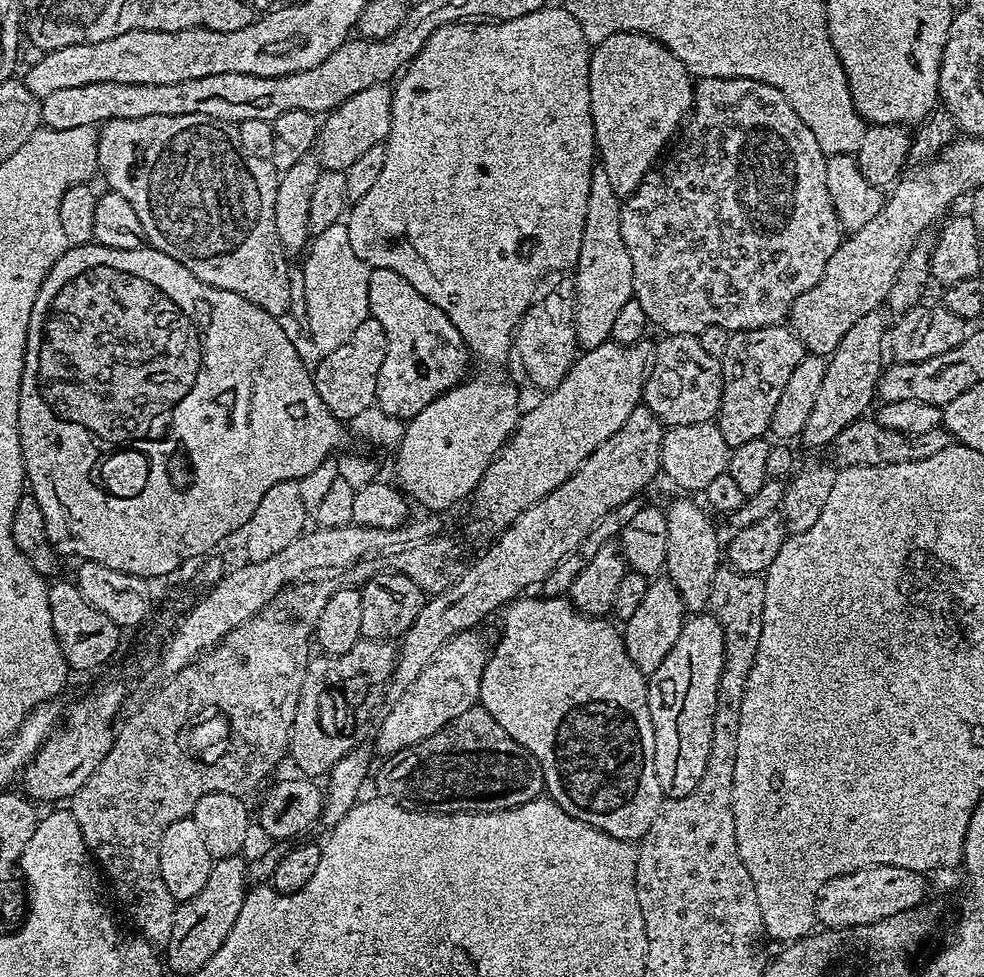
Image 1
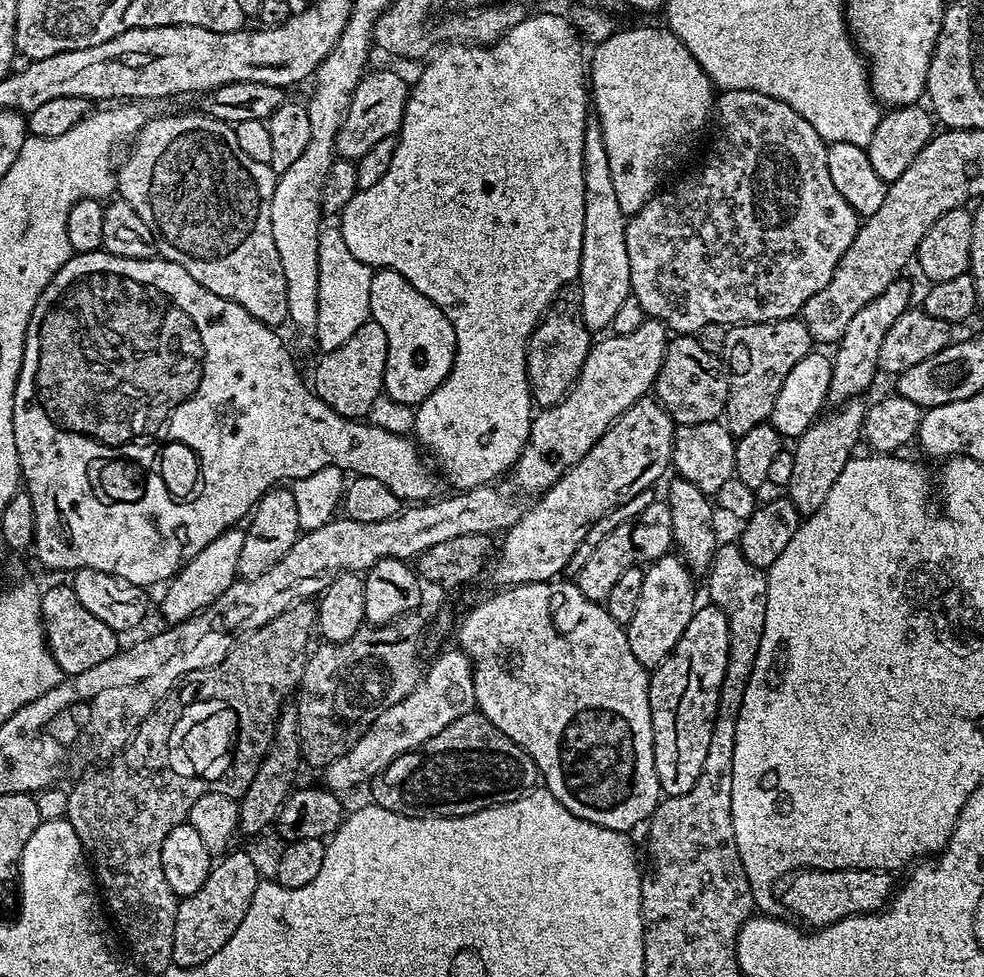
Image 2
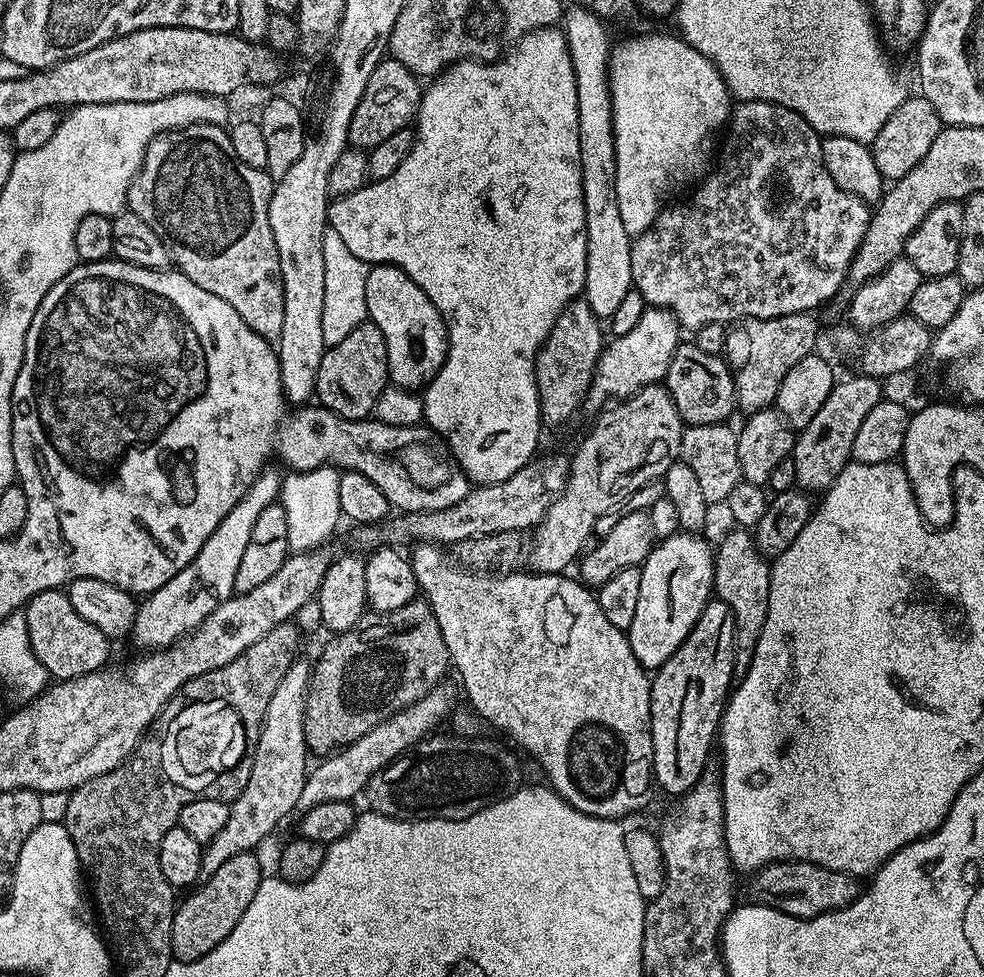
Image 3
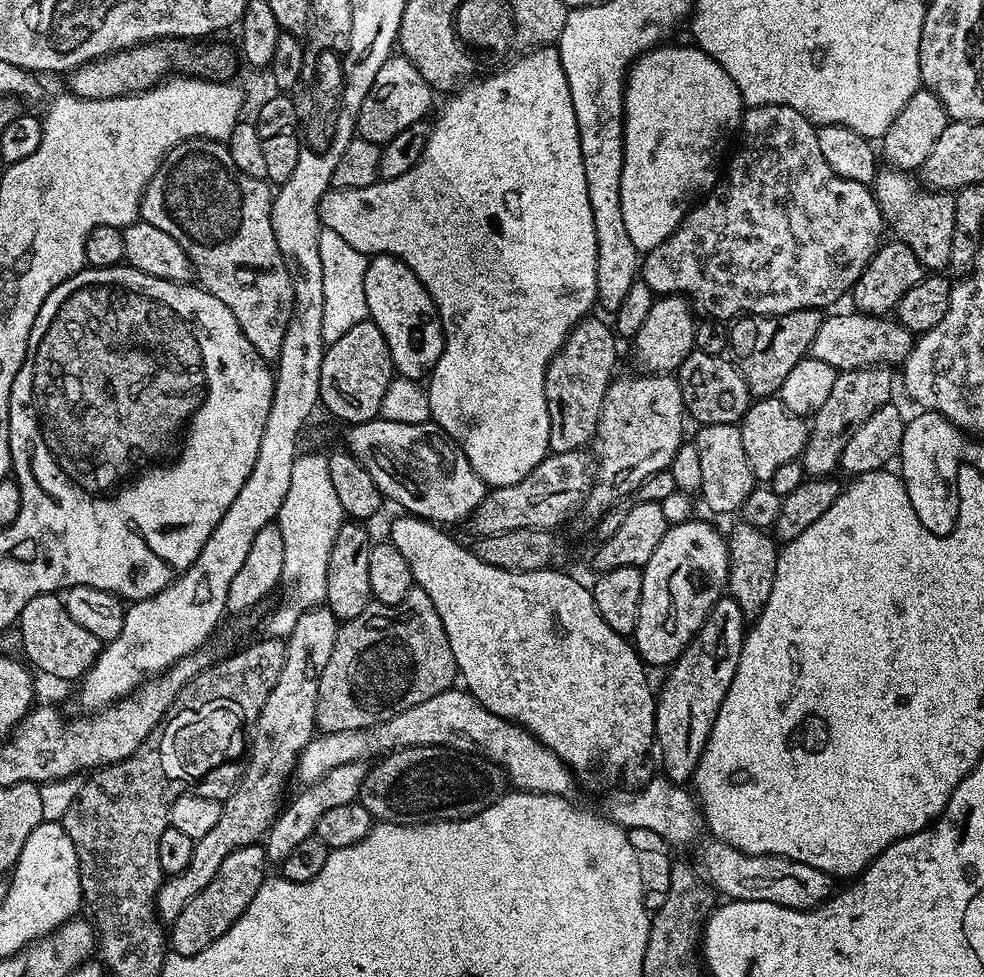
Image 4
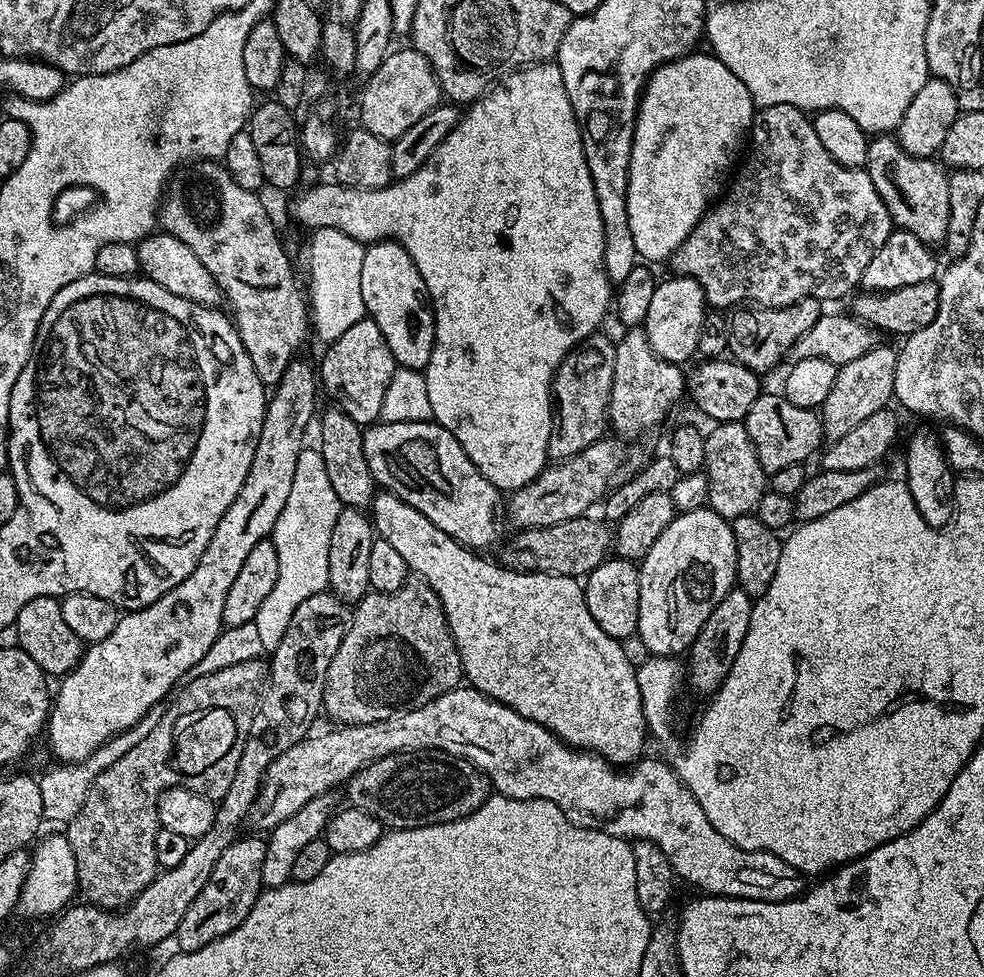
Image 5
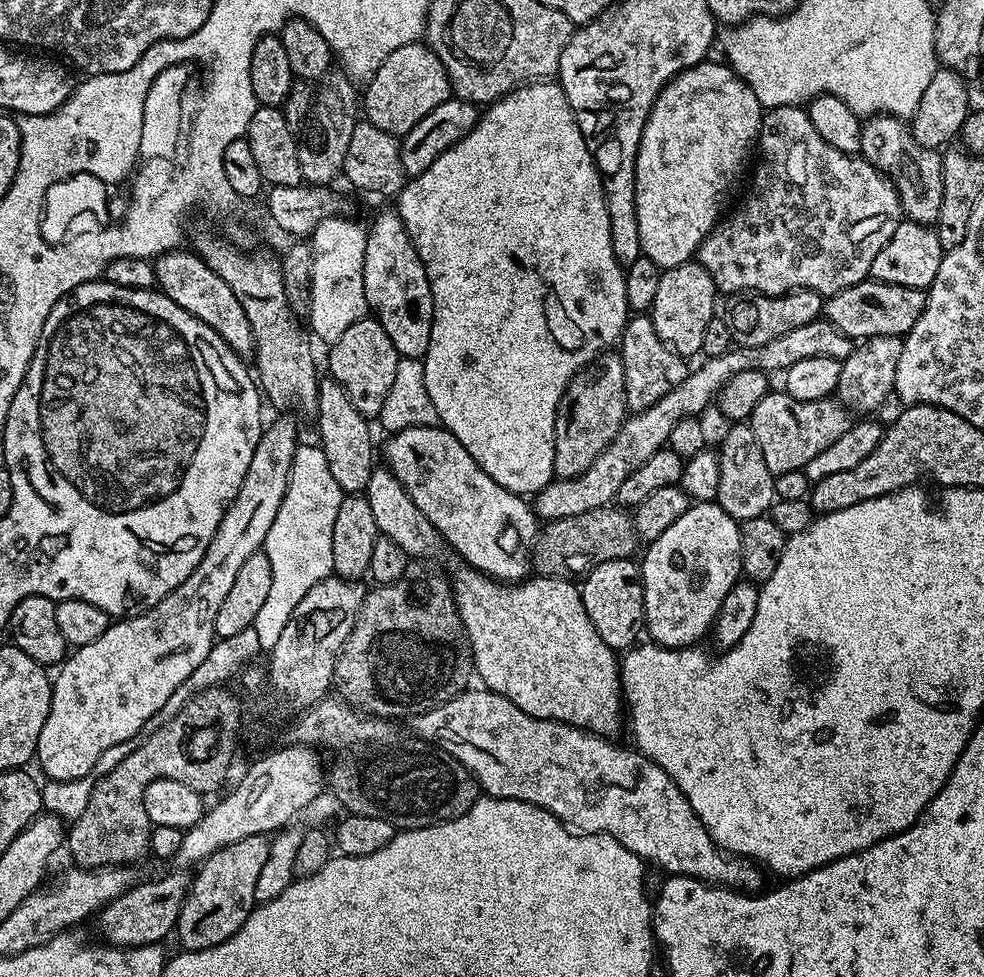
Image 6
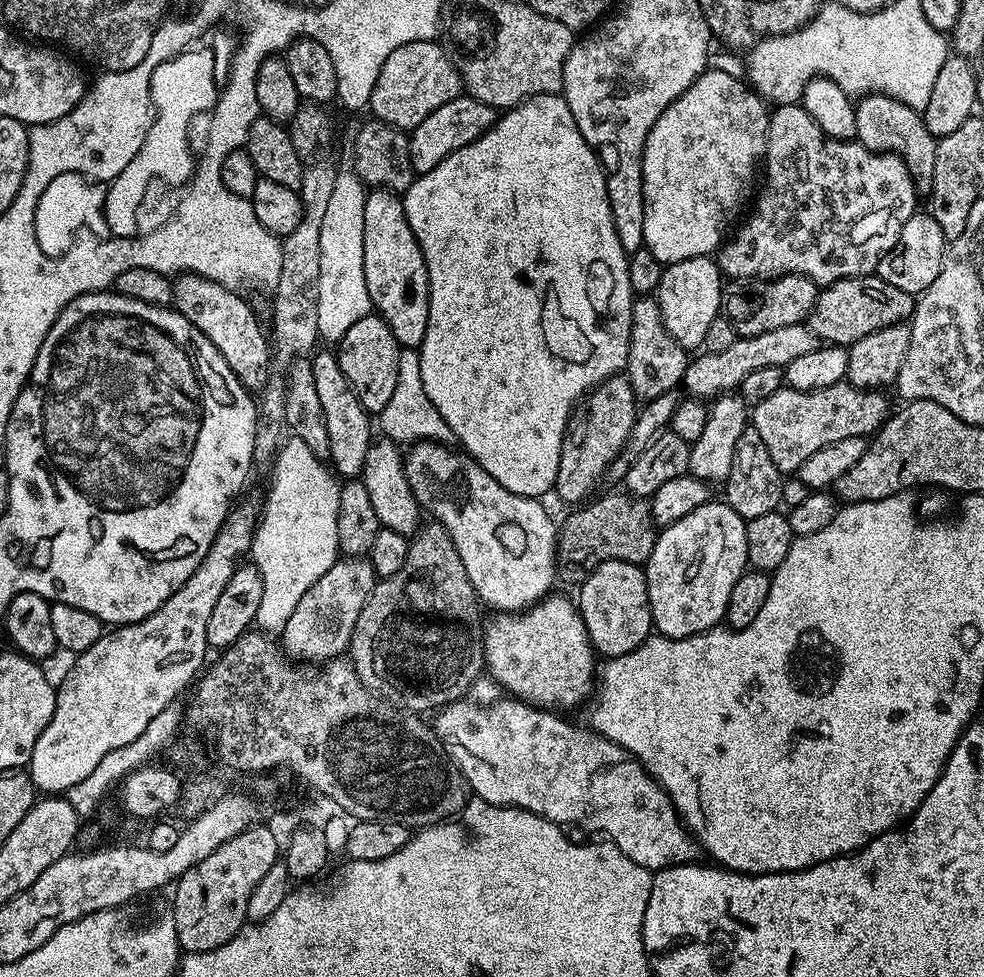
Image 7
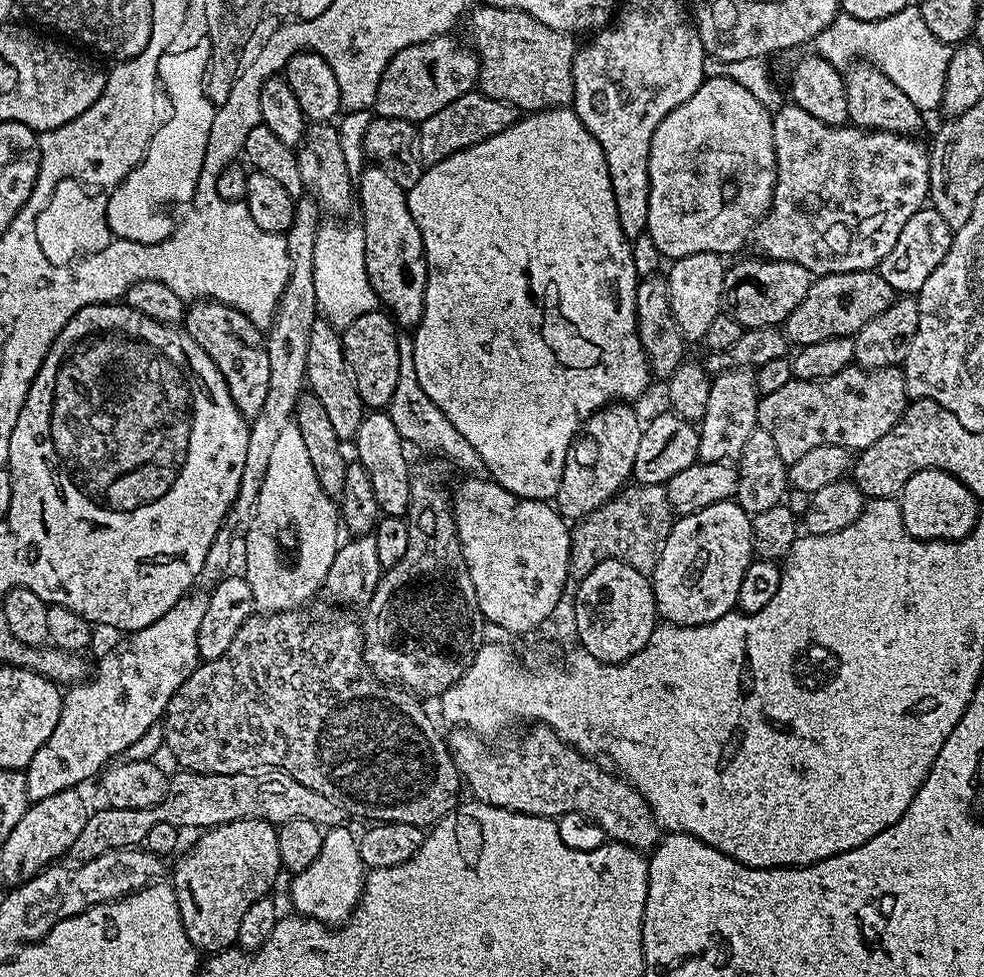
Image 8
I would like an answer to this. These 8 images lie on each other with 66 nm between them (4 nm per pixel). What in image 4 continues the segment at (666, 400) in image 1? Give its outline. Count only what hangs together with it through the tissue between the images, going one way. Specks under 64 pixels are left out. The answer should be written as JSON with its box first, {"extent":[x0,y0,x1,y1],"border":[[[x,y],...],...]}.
{"extent":[678,351,750,425],"border":[[[692,351],[678,370],[685,413],[697,420],[697,425],[734,424],[743,420],[750,403],[750,393],[735,363],[724,356]]]}

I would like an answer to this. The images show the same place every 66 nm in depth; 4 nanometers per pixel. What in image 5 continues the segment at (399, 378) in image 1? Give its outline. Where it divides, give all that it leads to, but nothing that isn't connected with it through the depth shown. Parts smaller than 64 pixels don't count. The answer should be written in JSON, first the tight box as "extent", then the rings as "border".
{"extent":[362,240,436,369],"border":[[[377,240],[367,245],[362,258],[362,302],[367,315],[382,330],[390,354],[401,368],[427,369],[436,345],[436,314],[428,298],[428,287],[422,282],[414,258],[397,240]]]}

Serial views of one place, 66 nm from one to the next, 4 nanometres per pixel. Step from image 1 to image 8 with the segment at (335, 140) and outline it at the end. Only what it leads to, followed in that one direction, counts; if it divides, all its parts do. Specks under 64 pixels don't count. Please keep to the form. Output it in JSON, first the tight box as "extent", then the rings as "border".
{"extent":[375,34,480,125],"border":[[[445,34],[398,50],[398,54],[390,58],[378,84],[375,115],[402,118],[419,125],[420,121],[430,118],[430,114],[438,114],[442,106],[450,106],[450,102],[462,98],[462,94],[473,91],[480,79],[480,60],[475,51],[464,49],[452,38]]]}

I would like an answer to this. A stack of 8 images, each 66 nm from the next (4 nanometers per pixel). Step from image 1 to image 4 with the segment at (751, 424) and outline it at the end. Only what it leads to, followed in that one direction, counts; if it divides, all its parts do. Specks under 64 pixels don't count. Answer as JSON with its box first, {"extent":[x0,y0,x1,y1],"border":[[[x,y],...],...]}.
{"extent":[728,308,825,397],"border":[[[803,308],[781,316],[744,314],[731,325],[728,333],[730,356],[753,397],[779,393],[782,382],[786,382],[786,374],[811,353],[814,334],[818,334],[818,326],[822,326],[824,318],[825,313],[819,308]]]}

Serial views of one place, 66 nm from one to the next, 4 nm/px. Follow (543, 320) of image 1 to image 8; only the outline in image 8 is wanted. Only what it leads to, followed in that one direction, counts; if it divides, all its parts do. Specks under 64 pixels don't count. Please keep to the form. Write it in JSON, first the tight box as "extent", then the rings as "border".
{"extent":[555,402,642,522],"border":[[[613,402],[599,408],[593,416],[583,421],[579,432],[575,433],[572,445],[564,454],[562,482],[556,486],[555,507],[561,516],[569,522],[579,522],[594,510],[601,508],[610,497],[616,495],[632,480],[634,457],[638,455],[638,442],[642,431],[642,420],[628,402]]]}

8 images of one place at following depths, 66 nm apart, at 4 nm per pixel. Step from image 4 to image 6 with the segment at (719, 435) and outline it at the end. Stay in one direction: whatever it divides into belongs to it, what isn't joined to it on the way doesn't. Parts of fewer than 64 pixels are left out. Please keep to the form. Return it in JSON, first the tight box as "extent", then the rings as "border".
{"extent":[715,422,776,522],"border":[[[736,422],[720,440],[718,447],[718,494],[715,503],[726,510],[738,522],[758,518],[765,515],[776,503],[776,477],[772,475],[770,466],[766,466],[766,458],[762,458],[762,446],[758,446],[758,438],[754,438],[754,430],[744,422]]]}

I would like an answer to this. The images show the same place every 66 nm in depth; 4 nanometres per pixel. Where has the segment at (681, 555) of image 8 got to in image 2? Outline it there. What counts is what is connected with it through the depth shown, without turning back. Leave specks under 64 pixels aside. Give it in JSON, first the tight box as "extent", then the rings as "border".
{"extent":[626,554,698,670],"border":[[[676,554],[653,560],[644,568],[638,611],[626,625],[630,650],[634,650],[634,658],[638,658],[644,668],[651,670],[659,666],[668,657],[670,650],[674,650],[678,638],[682,638],[686,622],[690,622],[693,612],[698,607],[696,588],[692,585],[692,580],[693,573],[688,571],[684,561]]]}

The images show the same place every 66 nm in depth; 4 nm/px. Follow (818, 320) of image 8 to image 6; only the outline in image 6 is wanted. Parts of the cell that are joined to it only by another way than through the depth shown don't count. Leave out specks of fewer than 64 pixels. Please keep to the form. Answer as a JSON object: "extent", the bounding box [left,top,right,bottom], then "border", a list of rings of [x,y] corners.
{"extent":[822,278,927,342],"border":[[[865,278],[854,286],[846,286],[846,290],[827,297],[822,316],[854,342],[863,342],[870,336],[903,338],[908,335],[914,322],[922,318],[922,310],[926,306],[927,298],[927,291],[923,288],[894,286],[881,280]]]}

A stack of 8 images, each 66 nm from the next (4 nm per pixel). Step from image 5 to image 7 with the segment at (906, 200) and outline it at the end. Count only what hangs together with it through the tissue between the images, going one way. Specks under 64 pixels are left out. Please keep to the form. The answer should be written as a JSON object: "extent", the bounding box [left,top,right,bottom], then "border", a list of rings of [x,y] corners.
{"extent":[855,92,937,189],"border":[[[881,92],[859,97],[855,101],[855,106],[855,139],[859,144],[869,148],[871,152],[892,152],[895,156],[901,156],[917,189],[931,189],[937,137],[932,136],[930,130],[926,130],[923,115],[894,98],[883,96]]]}

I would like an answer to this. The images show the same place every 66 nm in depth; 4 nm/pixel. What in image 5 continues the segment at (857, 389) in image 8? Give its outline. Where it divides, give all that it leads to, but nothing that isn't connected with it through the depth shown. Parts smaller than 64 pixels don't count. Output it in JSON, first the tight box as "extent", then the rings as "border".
{"extent":[742,394,825,474],"border":[[[783,394],[759,396],[754,406],[750,406],[748,415],[742,423],[750,434],[750,442],[754,442],[758,462],[762,462],[765,473],[768,474],[782,470],[786,466],[811,461],[811,456],[815,457],[825,443],[821,413],[810,408],[794,406],[794,402],[790,402]]]}

